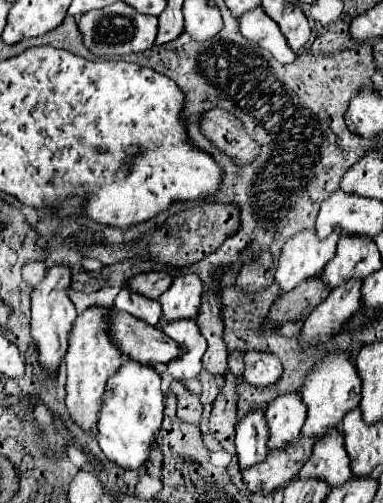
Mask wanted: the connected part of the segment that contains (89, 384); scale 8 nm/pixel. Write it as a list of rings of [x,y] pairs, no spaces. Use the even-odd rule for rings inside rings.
[[[91,306],[75,320],[75,330],[71,332],[71,346],[65,354],[65,370],[67,370],[67,410],[71,420],[91,432],[99,422],[99,412],[103,406],[103,398],[107,392],[109,378],[117,374],[119,362],[119,348],[107,336],[107,314],[109,310],[103,306]]]

